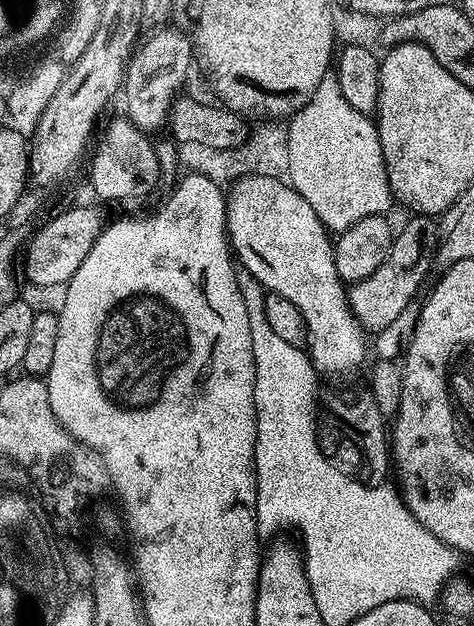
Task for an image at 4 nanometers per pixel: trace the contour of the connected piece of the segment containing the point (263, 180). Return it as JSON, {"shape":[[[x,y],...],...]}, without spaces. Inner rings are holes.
{"shape":[[[245,174],[231,183],[226,194],[228,208],[227,237],[235,257],[240,257],[239,265],[248,270],[269,294],[286,296],[290,304],[302,312],[308,325],[308,344],[312,365],[317,371],[332,374],[338,370],[346,370],[364,358],[365,331],[356,323],[356,318],[349,312],[345,283],[340,281],[334,268],[333,239],[329,231],[318,220],[314,208],[302,200],[302,196],[287,181],[271,178],[265,174]]]}

